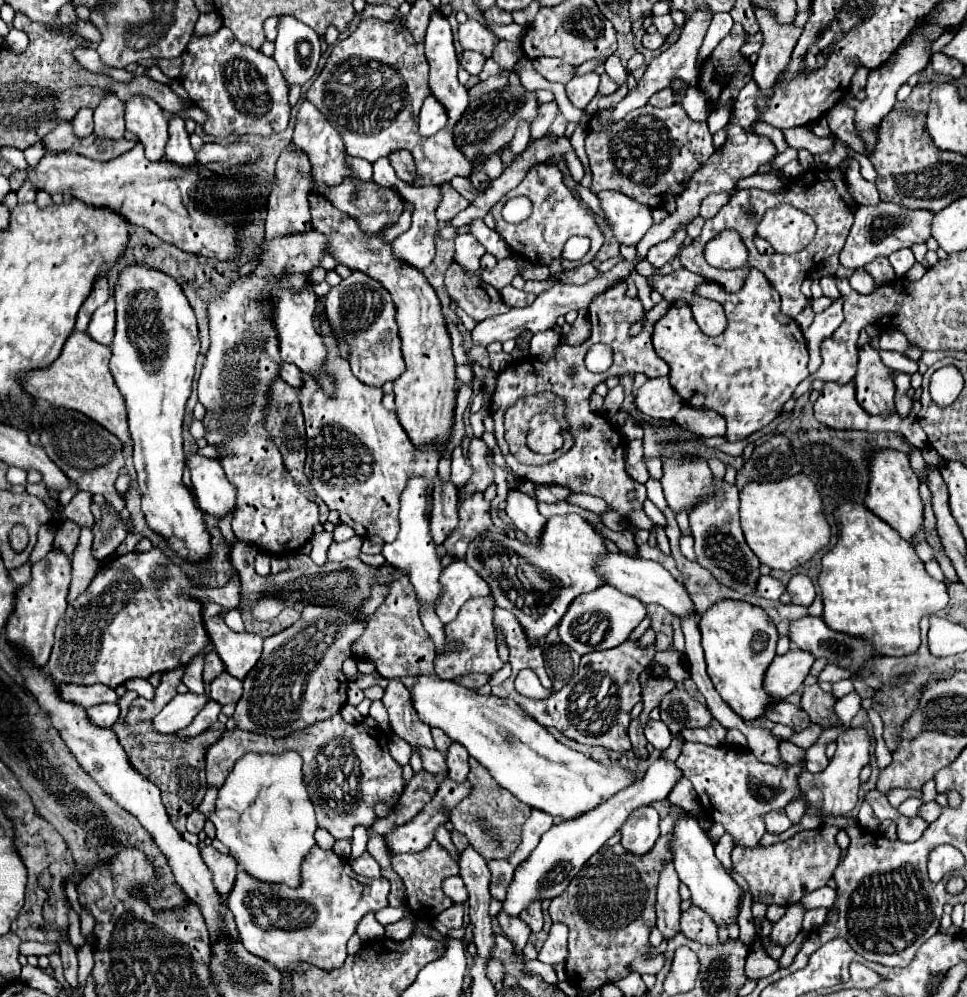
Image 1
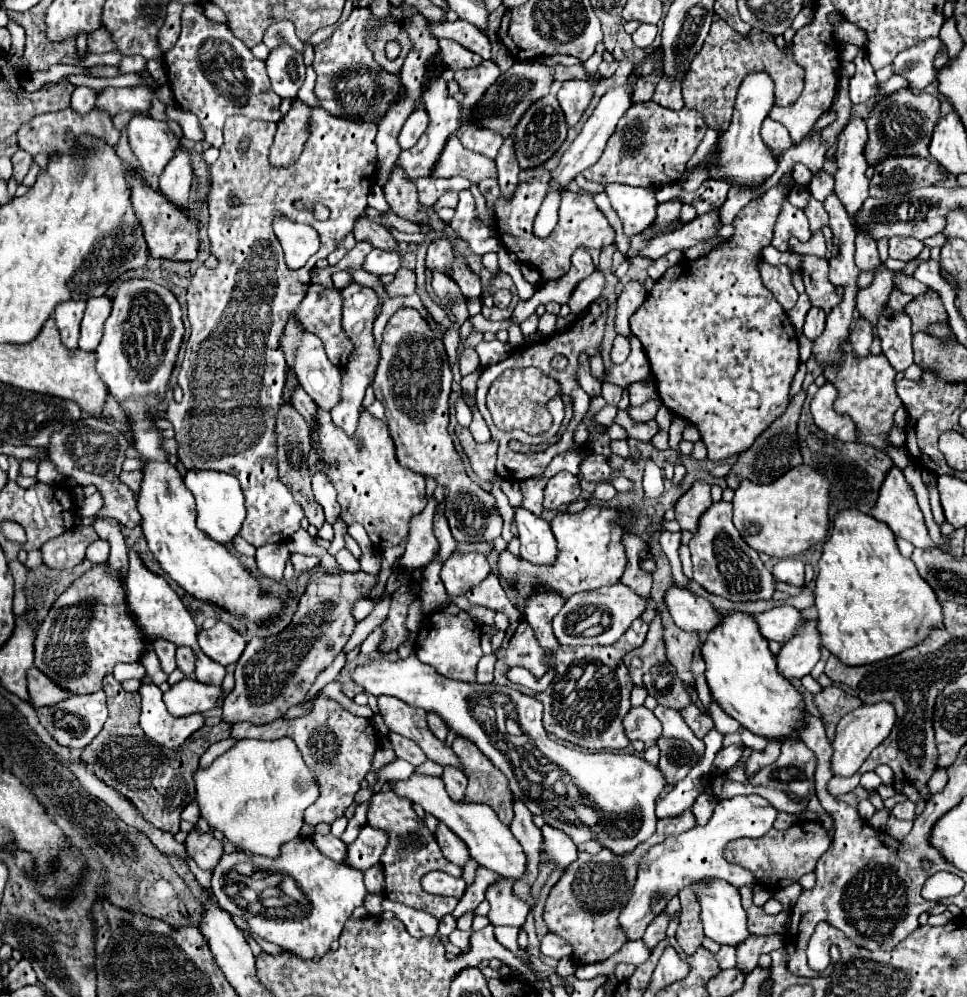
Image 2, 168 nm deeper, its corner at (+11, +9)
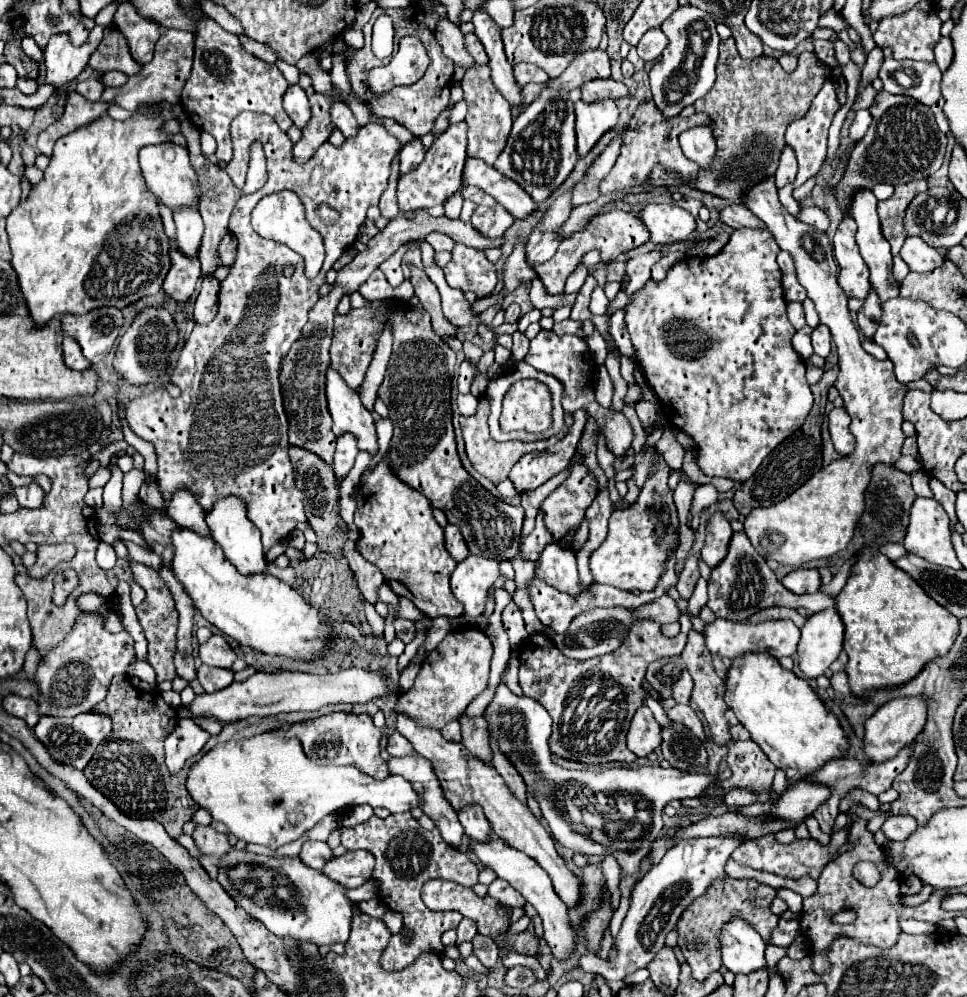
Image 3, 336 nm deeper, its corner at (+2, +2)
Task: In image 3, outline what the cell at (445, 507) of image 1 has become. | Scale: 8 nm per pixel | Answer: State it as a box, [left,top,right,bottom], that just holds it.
[445,524,469,562]

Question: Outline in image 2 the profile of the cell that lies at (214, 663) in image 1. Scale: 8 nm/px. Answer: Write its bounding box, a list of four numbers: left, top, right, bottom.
[176,647,196,675]

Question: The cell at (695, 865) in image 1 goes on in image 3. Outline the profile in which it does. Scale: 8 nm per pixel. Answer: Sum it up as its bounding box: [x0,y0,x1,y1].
[721,920,767,974]

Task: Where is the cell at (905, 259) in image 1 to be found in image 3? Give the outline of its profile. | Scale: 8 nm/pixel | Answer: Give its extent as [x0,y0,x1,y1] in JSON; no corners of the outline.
[901,236,945,272]

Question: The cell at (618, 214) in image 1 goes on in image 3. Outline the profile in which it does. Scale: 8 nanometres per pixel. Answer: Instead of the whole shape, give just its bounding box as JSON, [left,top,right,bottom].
[641,204,697,244]

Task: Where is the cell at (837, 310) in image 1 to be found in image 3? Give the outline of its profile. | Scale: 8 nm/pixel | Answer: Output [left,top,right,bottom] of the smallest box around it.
[813,324,831,358]

